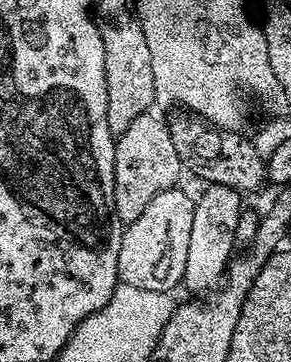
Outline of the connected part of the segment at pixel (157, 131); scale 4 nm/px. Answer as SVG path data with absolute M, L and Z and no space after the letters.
M154 114L136 117L128 129L117 136L114 144L114 208L116 217L124 225L136 221L156 193L164 193L169 187L178 187L178 178L184 172L180 153L176 153L176 145L172 145L172 133L167 120Z

